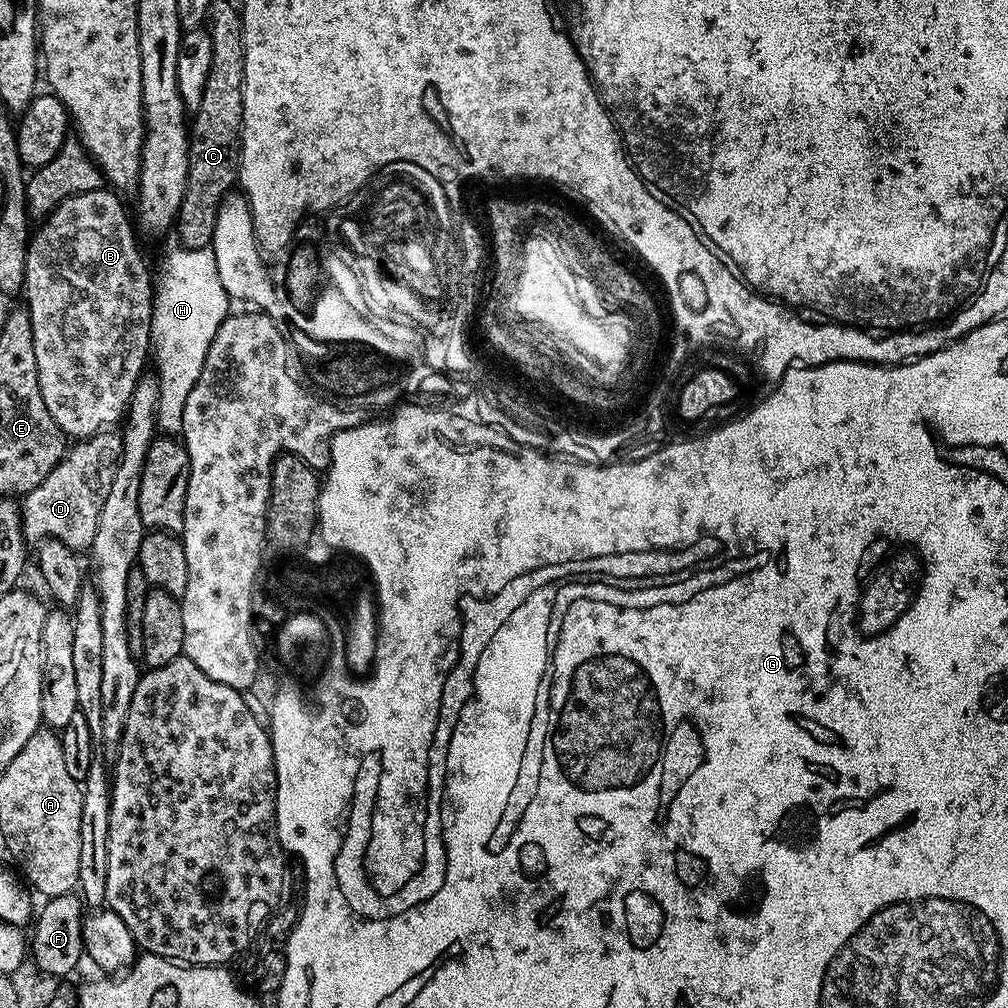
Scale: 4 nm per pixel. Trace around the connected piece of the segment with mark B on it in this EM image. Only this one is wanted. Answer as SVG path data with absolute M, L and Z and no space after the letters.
M104 188L66 198L44 217L28 241L22 296L28 299L26 307L34 330L38 386L50 418L68 438L94 436L119 425L134 386L145 375L144 363L150 360L154 280L148 277L144 256L132 237L129 213L124 213L119 199L115 191Z

